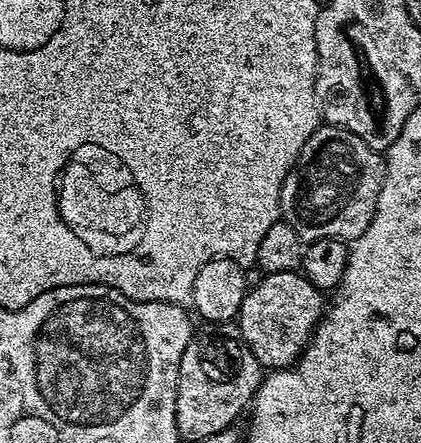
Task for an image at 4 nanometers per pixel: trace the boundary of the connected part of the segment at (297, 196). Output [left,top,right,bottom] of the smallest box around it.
[281,123,385,242]

